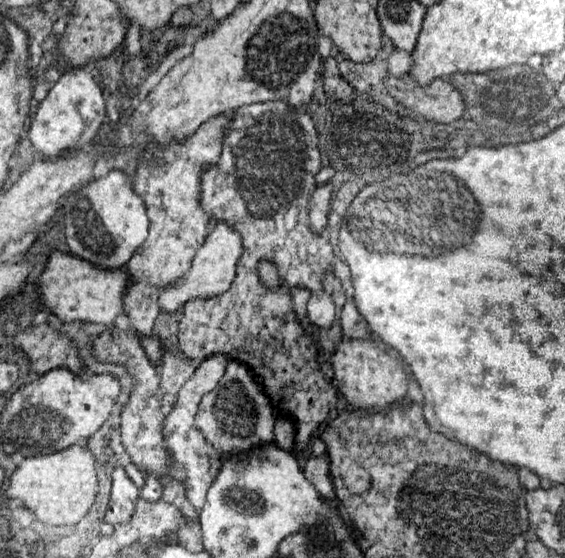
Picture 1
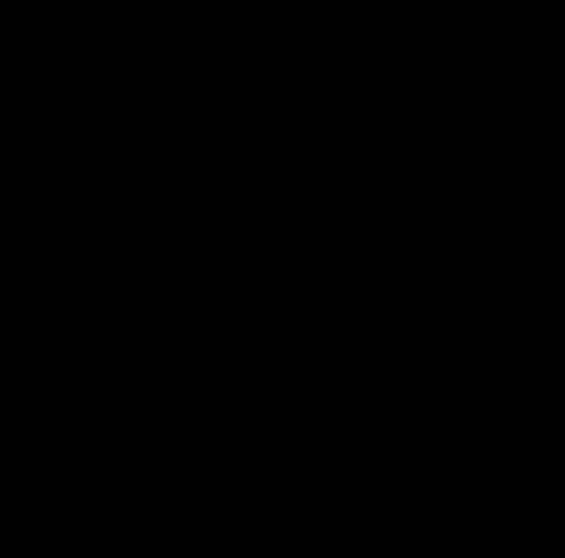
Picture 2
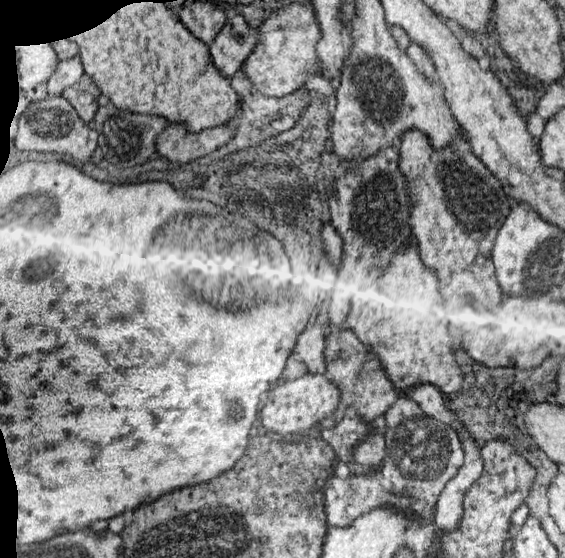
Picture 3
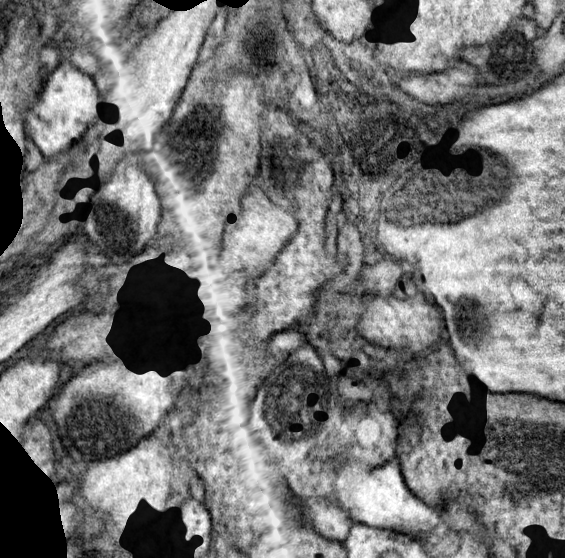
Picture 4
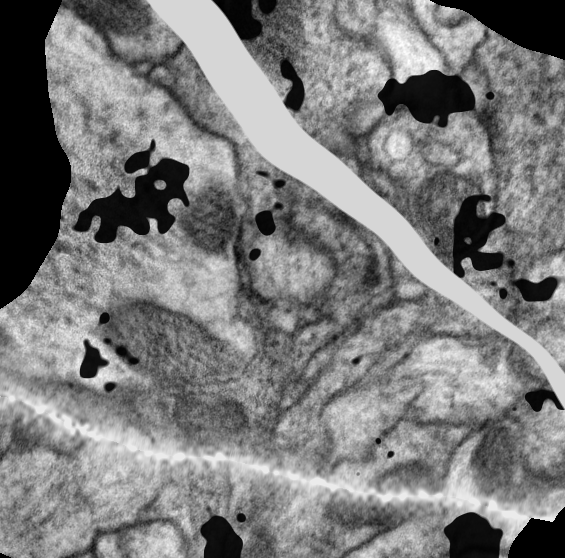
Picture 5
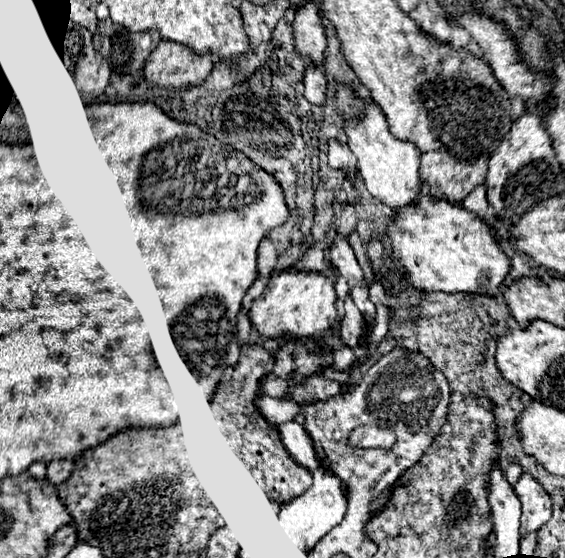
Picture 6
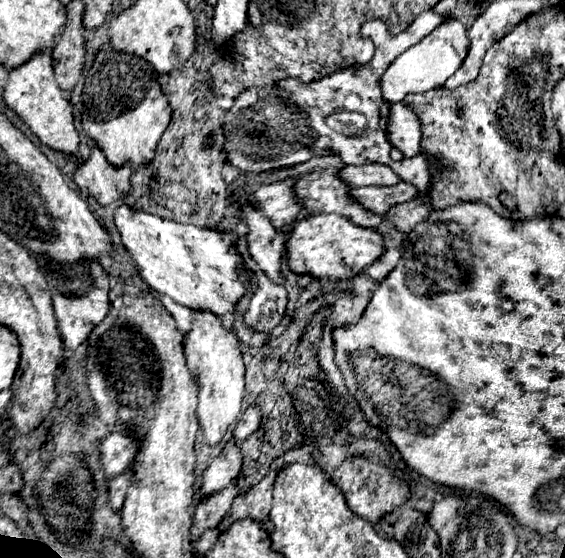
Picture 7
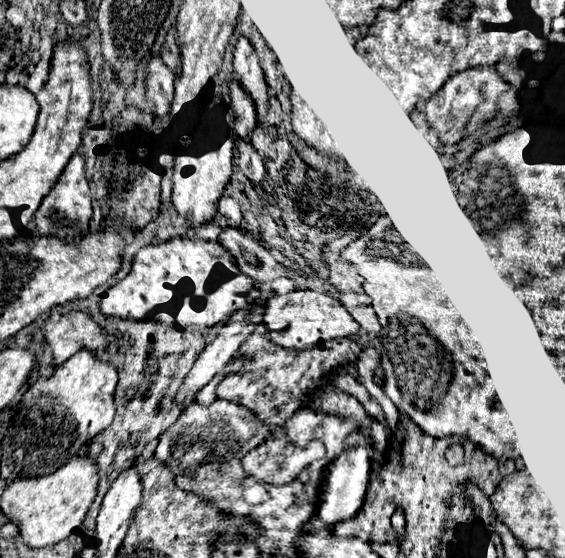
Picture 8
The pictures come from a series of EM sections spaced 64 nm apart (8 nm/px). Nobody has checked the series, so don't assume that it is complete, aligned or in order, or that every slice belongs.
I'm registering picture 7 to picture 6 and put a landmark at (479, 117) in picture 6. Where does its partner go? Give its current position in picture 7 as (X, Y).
(114, 357)

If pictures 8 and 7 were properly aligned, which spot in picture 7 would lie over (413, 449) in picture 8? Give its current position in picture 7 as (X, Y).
(462, 182)

